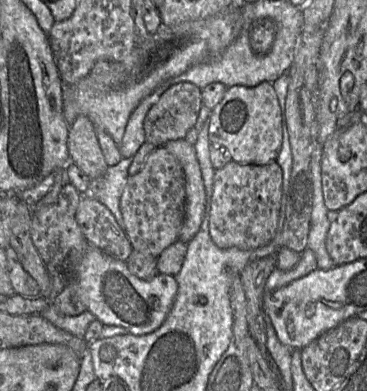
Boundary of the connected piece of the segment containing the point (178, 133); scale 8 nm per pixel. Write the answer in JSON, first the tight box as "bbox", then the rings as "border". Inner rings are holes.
{"bbox":[144,82,201,147],"border":[[[181,82],[170,86],[144,118],[145,142],[158,147],[183,139],[195,124],[201,106],[201,89],[196,85]]]}

